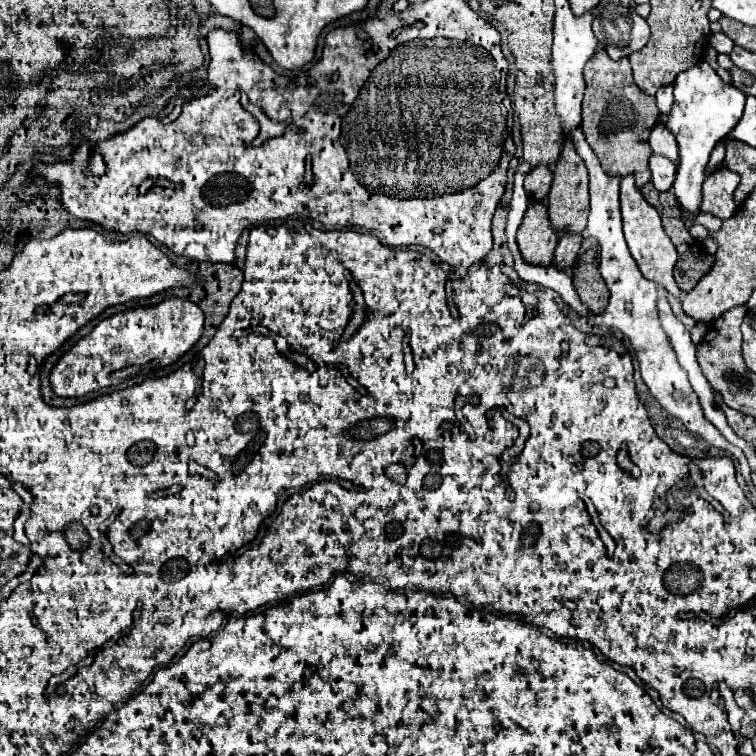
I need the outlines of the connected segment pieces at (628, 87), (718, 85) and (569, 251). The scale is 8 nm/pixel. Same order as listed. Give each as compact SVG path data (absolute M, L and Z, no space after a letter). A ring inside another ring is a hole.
M600 47L584 67L586 93L582 101L582 133L602 163L602 169L610 177L632 175L636 187L640 189L650 181L648 157L652 149L648 147L648 135L654 129L660 111L656 107L656 97L646 95L632 77L630 61L610 59L610 55Z
M706 61L690 67L688 71L682 71L676 77L674 105L666 115L666 127L676 137L678 149L680 149L680 163L678 163L678 173L674 181L674 193L678 197L678 203L686 211L690 213L698 211L700 197L702 197L702 183L706 179L704 167L708 163L708 157L716 147L716 143L722 141L742 119L744 103L746 103L746 95L734 87L728 87L724 81L720 81L716 71L712 71L712 67Z
M564 235L556 247L556 253L554 253L554 265L564 271L564 269L570 269L578 257L578 251L580 251L580 243L582 243L582 237L580 235Z

